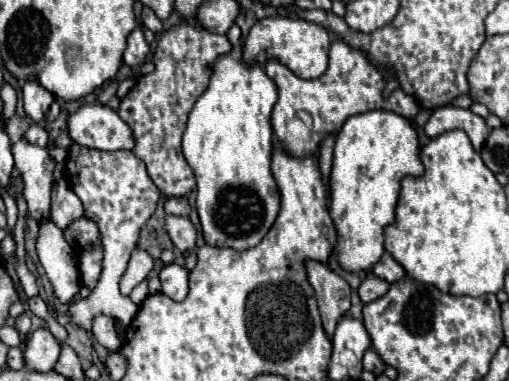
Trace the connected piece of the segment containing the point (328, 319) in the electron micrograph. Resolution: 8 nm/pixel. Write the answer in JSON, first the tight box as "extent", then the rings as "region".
{"extent":[306,260,350,338],"region":[[[308,260],[306,274],[316,290],[324,332],[328,334],[328,338],[332,338],[338,320],[350,310],[350,286],[342,276],[338,276],[326,264],[320,262]]]}

